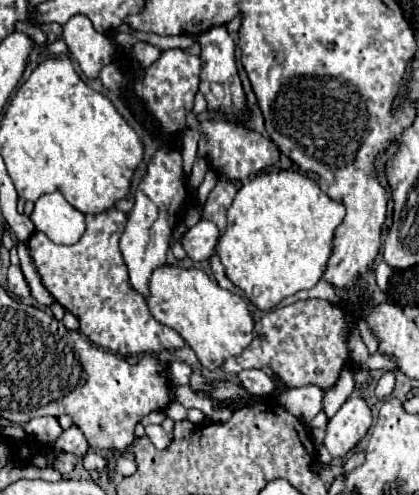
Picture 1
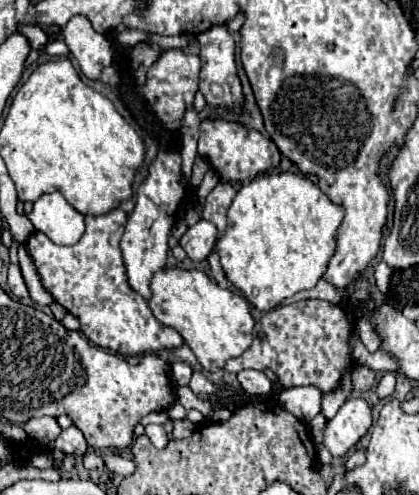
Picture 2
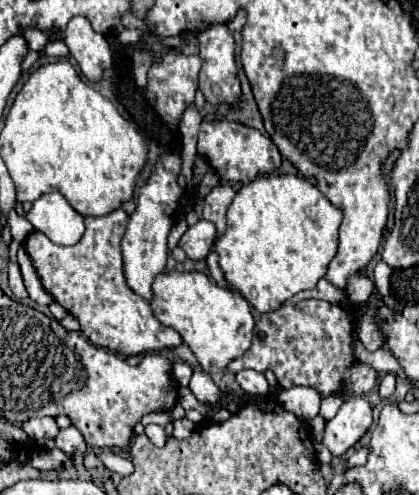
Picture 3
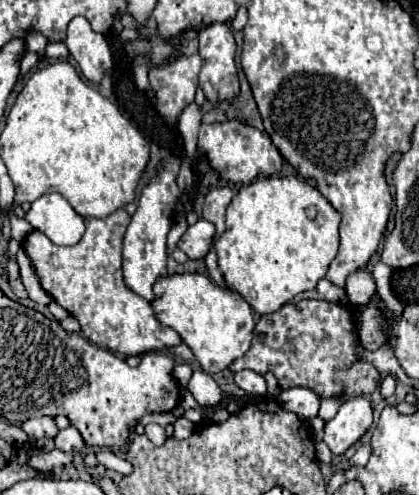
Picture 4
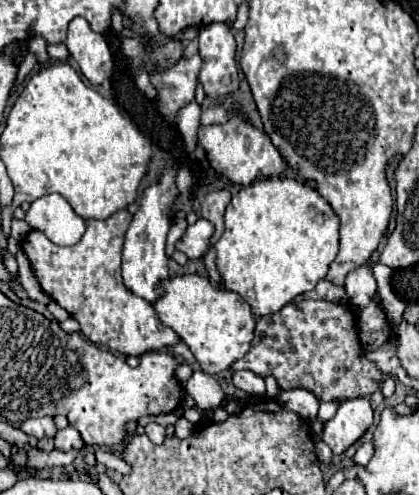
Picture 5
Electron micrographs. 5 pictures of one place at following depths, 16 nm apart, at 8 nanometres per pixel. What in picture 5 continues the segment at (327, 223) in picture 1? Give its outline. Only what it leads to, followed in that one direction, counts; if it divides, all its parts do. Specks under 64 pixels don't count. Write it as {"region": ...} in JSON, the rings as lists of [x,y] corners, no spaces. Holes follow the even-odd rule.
{"region":[[[268,178],[268,180],[260,180],[256,184],[250,184],[250,186],[242,188],[230,200],[230,204],[226,208],[226,214],[224,214],[224,234],[214,244],[214,248],[216,248],[216,268],[218,268],[220,276],[222,276],[222,288],[228,290],[228,292],[240,294],[250,304],[252,314],[260,318],[260,316],[268,316],[272,312],[280,312],[280,308],[290,304],[296,296],[314,290],[314,286],[326,276],[326,272],[328,272],[328,268],[330,268],[330,264],[332,264],[332,260],[336,258],[336,252],[338,252],[338,218],[332,212],[330,204],[314,188],[310,188],[308,184],[300,184],[294,178]]]}

